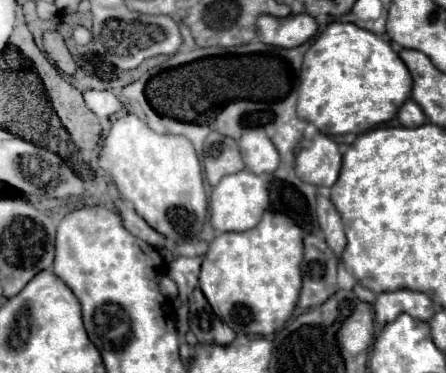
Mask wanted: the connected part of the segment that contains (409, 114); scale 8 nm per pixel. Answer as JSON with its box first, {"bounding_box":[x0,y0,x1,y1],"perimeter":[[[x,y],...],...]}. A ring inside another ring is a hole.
{"bounding_box":[398,99,426,127],"perimeter":[[[408,99],[408,101],[400,107],[398,121],[400,121],[404,127],[420,127],[420,125],[424,125],[426,115],[424,115],[424,111],[420,109],[420,105],[418,105],[416,101]]]}

